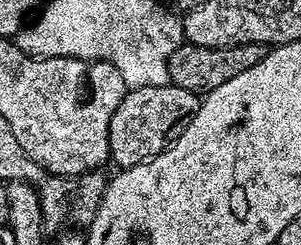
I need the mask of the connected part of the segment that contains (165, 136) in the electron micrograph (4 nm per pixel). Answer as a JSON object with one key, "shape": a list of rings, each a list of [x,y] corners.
{"shape":[[[167,82],[165,85],[153,85],[152,87],[133,87],[127,92],[127,96],[117,105],[113,112],[113,121],[109,121],[109,149],[111,150],[110,162],[116,163],[116,168],[132,167],[143,163],[146,159],[152,159],[159,155],[166,147],[177,141],[181,133],[193,121],[193,117],[199,112],[200,96],[189,89],[181,89],[175,83]]]}

